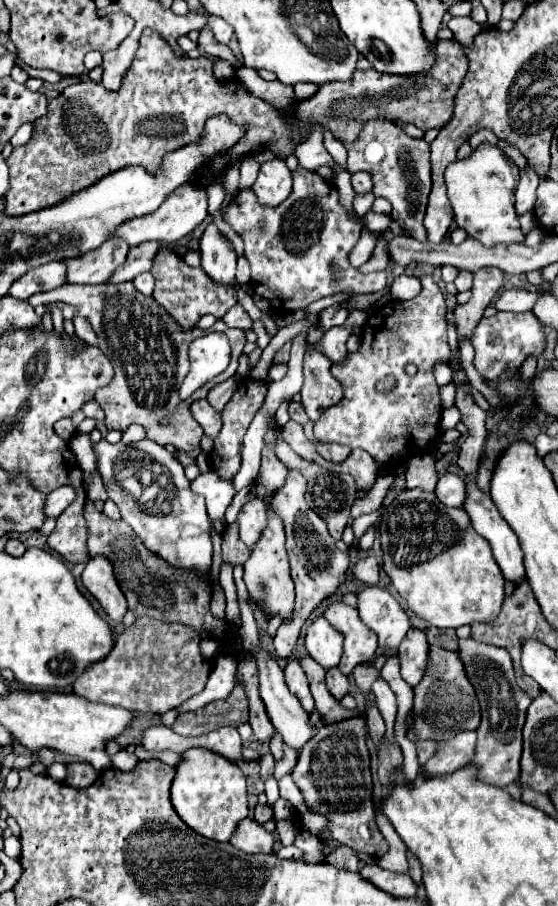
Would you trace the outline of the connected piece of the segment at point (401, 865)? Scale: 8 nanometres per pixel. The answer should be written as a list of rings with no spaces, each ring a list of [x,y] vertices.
[[[376,799],[376,823],[382,831],[382,835],[388,839],[388,853],[378,861],[380,867],[384,869],[390,869],[390,871],[396,871],[396,873],[406,873],[408,871],[408,859],[406,859],[406,847],[404,847],[404,841],[398,837],[398,833],[394,831],[392,823],[388,823],[386,815],[382,815],[382,801]]]

